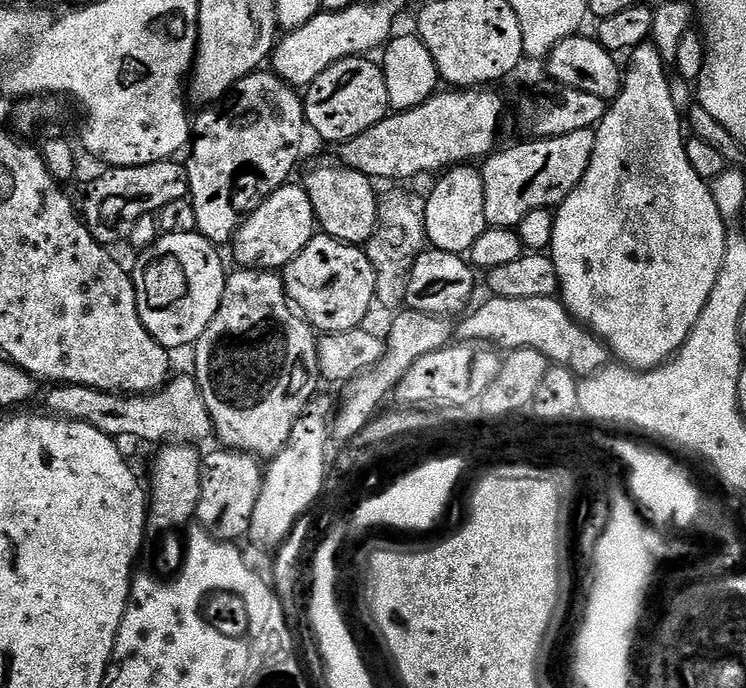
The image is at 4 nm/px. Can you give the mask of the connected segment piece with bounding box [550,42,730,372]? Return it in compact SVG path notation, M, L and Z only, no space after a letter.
M645 42L627 53L626 60L628 60L628 69L625 67L622 72L620 94L611 101L608 112L596 128L594 154L590 158L590 166L586 166L586 174L582 182L578 182L575 190L555 209L550 255L560 283L558 296L567 306L568 313L579 324L589 328L603 342L609 353L615 359L616 356L620 359L617 361L623 367L637 372L648 372L651 368L671 360L680 351L680 347L688 341L702 310L706 310L706 302L710 302L710 290L714 290L714 282L718 282L718 270L722 270L722 258L728 249L730 232L729 229L724 229L727 228L726 222L722 218L720 208L714 202L709 181L694 174L694 168L686 158L684 149L686 132L682 127L682 112L676 109L676 100L672 97L672 88L668 85L668 76L664 73L664 60L660 57L659 50L652 45L652 42Z

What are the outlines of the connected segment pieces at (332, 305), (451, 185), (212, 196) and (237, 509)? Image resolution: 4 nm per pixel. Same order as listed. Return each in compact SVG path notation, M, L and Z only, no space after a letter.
M317 234L283 269L284 293L317 333L345 332L365 323L376 300L376 275L367 251Z
M457 166L447 169L440 180L426 196L426 234L432 248L441 248L443 252L457 254L471 253L474 242L482 238L490 226L486 218L486 194L484 177L472 166Z
M257 70L237 82L236 85L232 87L231 92L224 97L219 107L208 106L201 112L204 113L202 113L197 120L195 117L194 120L194 135L190 140L190 153L192 152L192 157L186 160L186 167L188 169L188 196L190 197L190 201L192 200L192 212L196 215L196 224L194 224L195 231L205 236L210 243L217 246L224 246L235 237L236 231L240 229L245 216L251 214L258 206L262 206L262 202L266 197L270 194L274 194L276 189L289 183L291 176L288 175L295 170L296 163L300 160L300 147L304 144L304 132L306 133L304 102L301 93L293 88L292 85L285 84L275 72L271 70Z
M219 450L220 452L212 452L209 456L205 455L200 462L200 497L196 503L196 515L195 519L197 521L201 520L203 527L207 529L211 535L215 536L217 540L222 540L225 542L236 542L239 541L239 536L242 538L248 536L248 527L250 526L250 518L254 514L254 502L258 502L258 494L260 493L260 487L264 481L264 474L262 471L262 464L257 457L250 456L246 452L233 452L231 450Z

